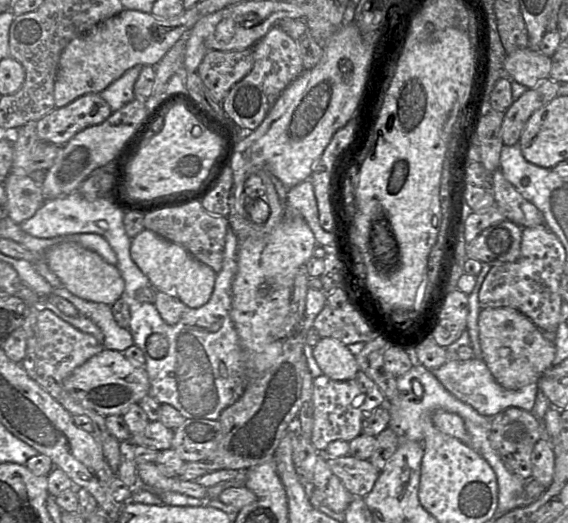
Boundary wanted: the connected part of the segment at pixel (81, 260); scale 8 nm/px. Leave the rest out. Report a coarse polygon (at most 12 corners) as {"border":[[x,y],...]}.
{"border":[[75,242],[44,259],[81,299],[111,306],[124,292],[118,268]]}

